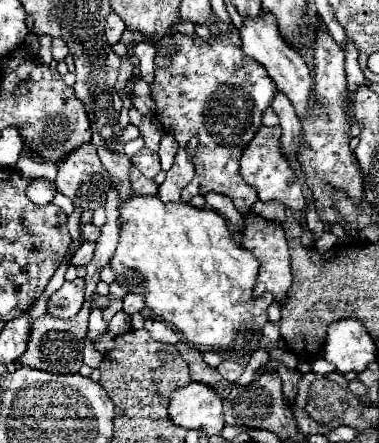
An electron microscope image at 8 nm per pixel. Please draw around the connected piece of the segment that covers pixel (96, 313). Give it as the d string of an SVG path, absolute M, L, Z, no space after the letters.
M92 308L90 312L89 322L88 322L88 336L92 343L96 339L107 332L108 327L105 325L103 320L103 311L99 308Z

